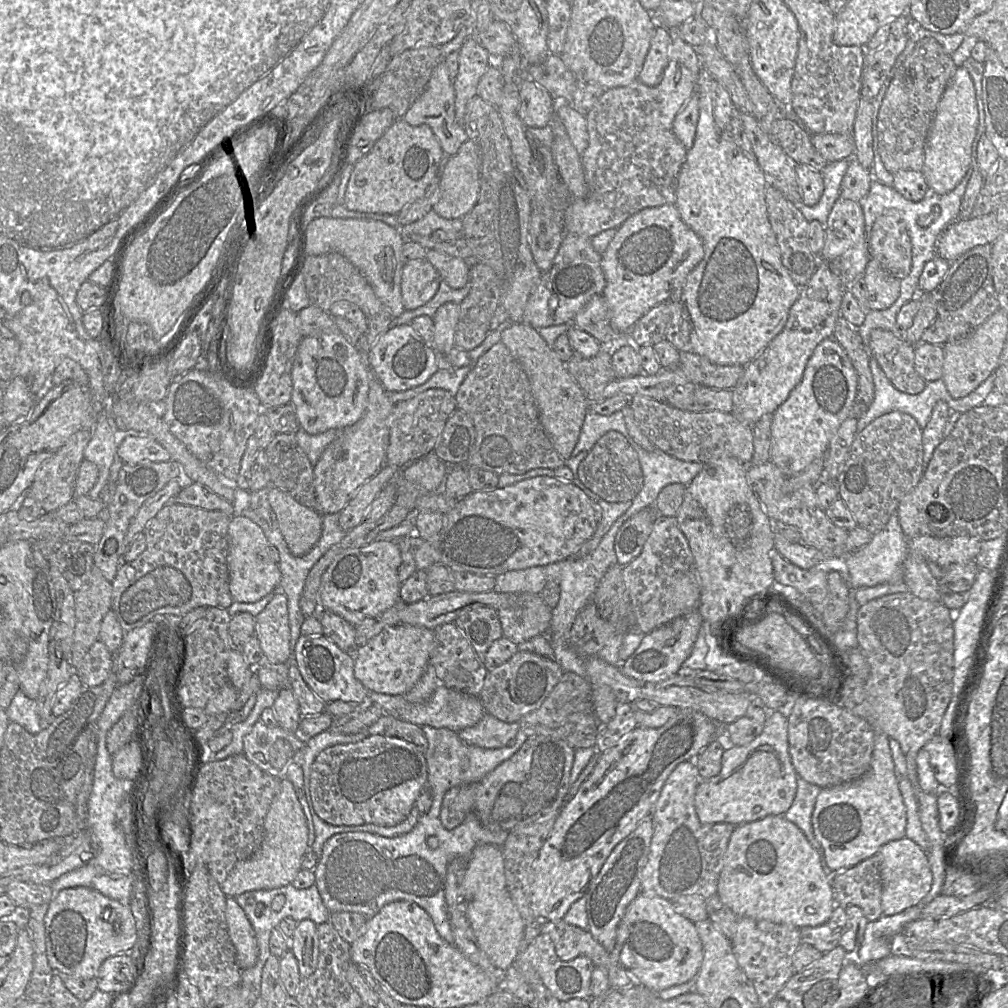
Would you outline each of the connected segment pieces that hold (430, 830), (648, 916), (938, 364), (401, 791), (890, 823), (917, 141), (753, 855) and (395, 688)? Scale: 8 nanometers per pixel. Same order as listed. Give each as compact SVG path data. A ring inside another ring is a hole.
M432 788L429 789L433 797L431 808L419 817L417 824L410 832L395 838L387 838L369 832L345 832L337 833L325 842L322 856L315 866L314 873L315 885L330 913L355 912L370 919L391 902L411 901L429 914L439 935L448 943L454 945L454 936L445 900L444 881L448 864L454 858L460 856L457 854L457 850L448 847L446 842L442 843L441 847L439 842L435 849L427 845L428 838L434 836L435 828L438 828L432 825L437 824L443 800L442 797L435 795L436 789L434 793Z
M639 893L617 928L610 959L640 984L658 993L694 981L703 961L703 946L693 922L673 910L669 900Z
M920 342L918 345L915 345L914 353L914 368L925 382L942 379L943 345Z
M371 735L362 741L338 744L323 750L315 759L310 774L310 794L316 814L333 826L375 824L391 827L410 814L422 790L427 787L428 769L425 754L402 740Z
M874 730L869 770L858 779L822 789L812 814L813 831L824 850L826 864L837 874L876 855L886 843L905 837L906 808L895 773L890 738L882 731Z
M926 37L916 43L912 53L896 71L882 101L877 125L880 157L889 172L895 173L899 170L922 172L928 131L941 97L956 69L952 57L944 52L942 46L934 38Z
M784 815L735 827L724 854L717 895L738 917L797 928L827 923L835 907L833 890L817 851Z
M399 624L386 626L378 635L353 652L354 675L369 692L405 695L424 674L434 646L434 631L425 627Z

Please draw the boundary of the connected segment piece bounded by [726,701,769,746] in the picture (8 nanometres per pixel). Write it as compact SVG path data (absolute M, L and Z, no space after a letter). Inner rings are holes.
M758 701L754 702L744 716L726 726L734 746L745 746L758 737L765 726L769 711Z

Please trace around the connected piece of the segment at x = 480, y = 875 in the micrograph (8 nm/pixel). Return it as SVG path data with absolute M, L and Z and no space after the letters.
M492 844L477 845L467 862L463 882L465 914L482 950L491 963L505 972L515 961L525 925L506 886L502 850Z

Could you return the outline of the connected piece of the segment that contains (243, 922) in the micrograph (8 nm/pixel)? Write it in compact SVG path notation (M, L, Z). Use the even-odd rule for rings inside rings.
M233 897L226 899L226 921L238 966L241 970L253 967L259 954L256 935L245 912Z

